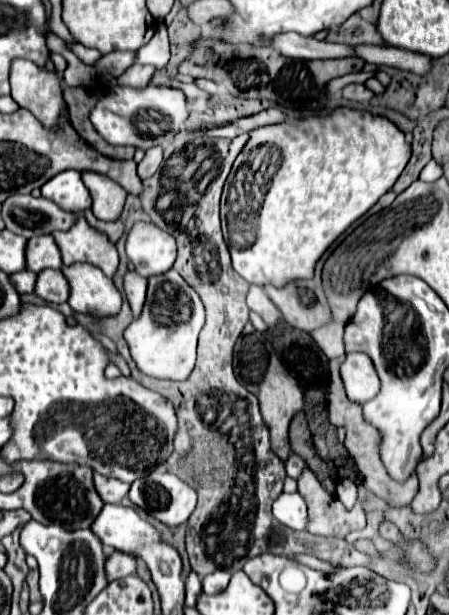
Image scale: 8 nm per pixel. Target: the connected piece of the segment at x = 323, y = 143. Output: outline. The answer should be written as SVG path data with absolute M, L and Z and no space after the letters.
M341 108L335 110L331 116L327 118L305 118L301 120L297 126L295 124L275 124L275 126L263 126L251 132L251 138L247 142L247 148L237 156L233 170L227 178L225 190L229 190L229 214L227 214L227 224L229 224L229 252L231 252L231 260L233 260L233 268L235 272L247 280L249 284L257 284L257 286L275 286L275 288L285 288L291 282L297 280L311 280L315 276L315 266L319 262L319 258L329 250L329 246L357 220L361 218L371 206L375 206L379 202L379 198L389 192L393 188L393 184L397 182L399 174L403 172L405 164L411 158L411 146L405 140L405 134L391 124L387 118L381 116L371 116L365 114L363 118L357 116L361 112L353 112L349 108Z

